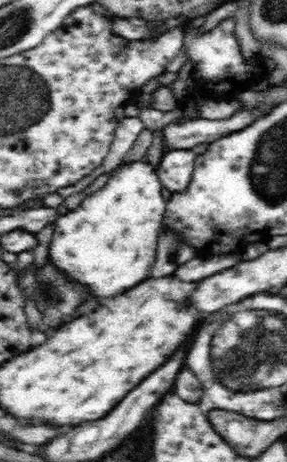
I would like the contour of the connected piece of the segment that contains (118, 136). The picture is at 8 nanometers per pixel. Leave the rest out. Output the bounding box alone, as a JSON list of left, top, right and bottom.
[56,118,144,199]

